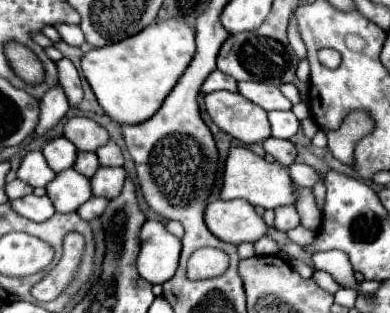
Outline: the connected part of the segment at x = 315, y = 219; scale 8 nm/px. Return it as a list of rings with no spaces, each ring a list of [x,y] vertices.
[[[297,189],[297,213],[301,219],[301,225],[315,232],[320,228],[322,222],[322,214],[317,205],[315,205],[315,197],[313,191],[309,189]]]

